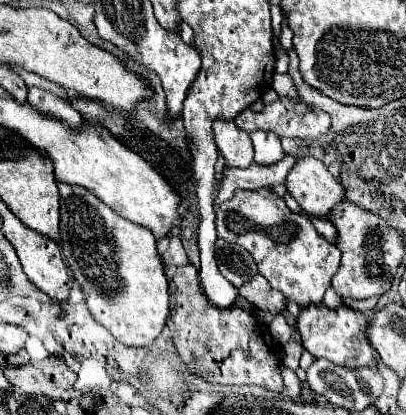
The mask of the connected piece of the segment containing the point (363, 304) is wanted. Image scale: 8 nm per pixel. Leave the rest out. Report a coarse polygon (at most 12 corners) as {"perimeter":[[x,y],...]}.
{"perimeter":[[349,296],[342,298],[347,305],[370,314],[378,296],[368,300],[357,300]]}

